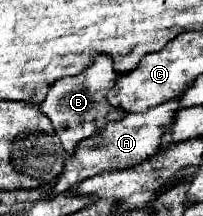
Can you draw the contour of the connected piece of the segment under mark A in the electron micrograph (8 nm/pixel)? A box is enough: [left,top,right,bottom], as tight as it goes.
[47,99,179,197]

